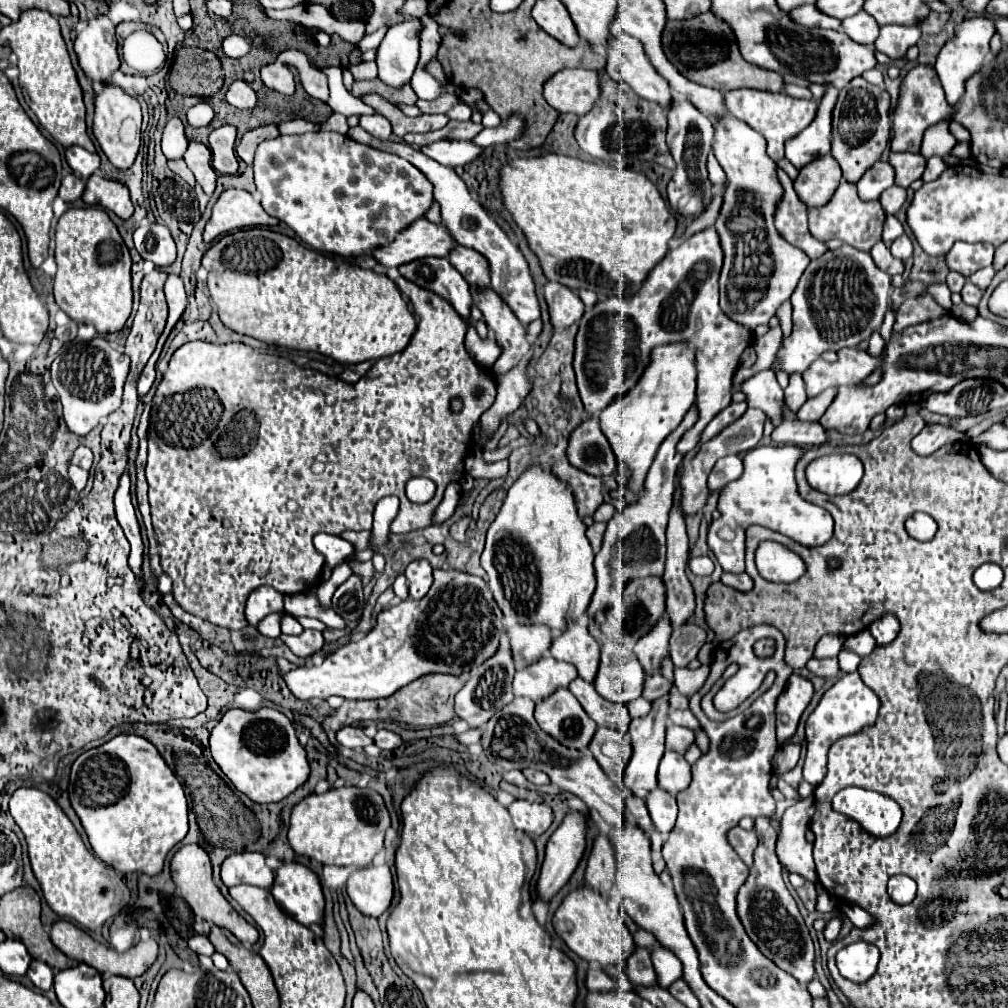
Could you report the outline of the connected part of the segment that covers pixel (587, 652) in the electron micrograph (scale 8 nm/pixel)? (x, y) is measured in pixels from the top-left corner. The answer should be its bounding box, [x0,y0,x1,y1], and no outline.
[551,621,599,683]

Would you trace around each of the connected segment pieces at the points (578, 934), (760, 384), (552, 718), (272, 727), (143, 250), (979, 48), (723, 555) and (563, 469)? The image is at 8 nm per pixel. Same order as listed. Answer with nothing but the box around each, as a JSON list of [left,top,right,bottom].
[[553,887,635,969],[741,369,785,426],[535,689,597,749],[209,707,309,803],[133,223,175,267],[935,17,995,103],[707,445,833,573],[551,459,603,519]]

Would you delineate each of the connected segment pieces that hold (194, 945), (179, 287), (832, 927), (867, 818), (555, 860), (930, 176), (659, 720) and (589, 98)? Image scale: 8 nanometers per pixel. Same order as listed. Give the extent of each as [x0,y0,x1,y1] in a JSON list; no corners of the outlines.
[[189,935,215,957],[165,275,187,335],[825,917,843,941],[833,789,901,837],[537,811,587,901],[923,157,947,183],[621,695,669,801],[543,69,601,115]]

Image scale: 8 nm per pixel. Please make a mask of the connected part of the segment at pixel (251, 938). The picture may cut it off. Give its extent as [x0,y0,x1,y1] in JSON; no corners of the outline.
[171,845,259,945]

